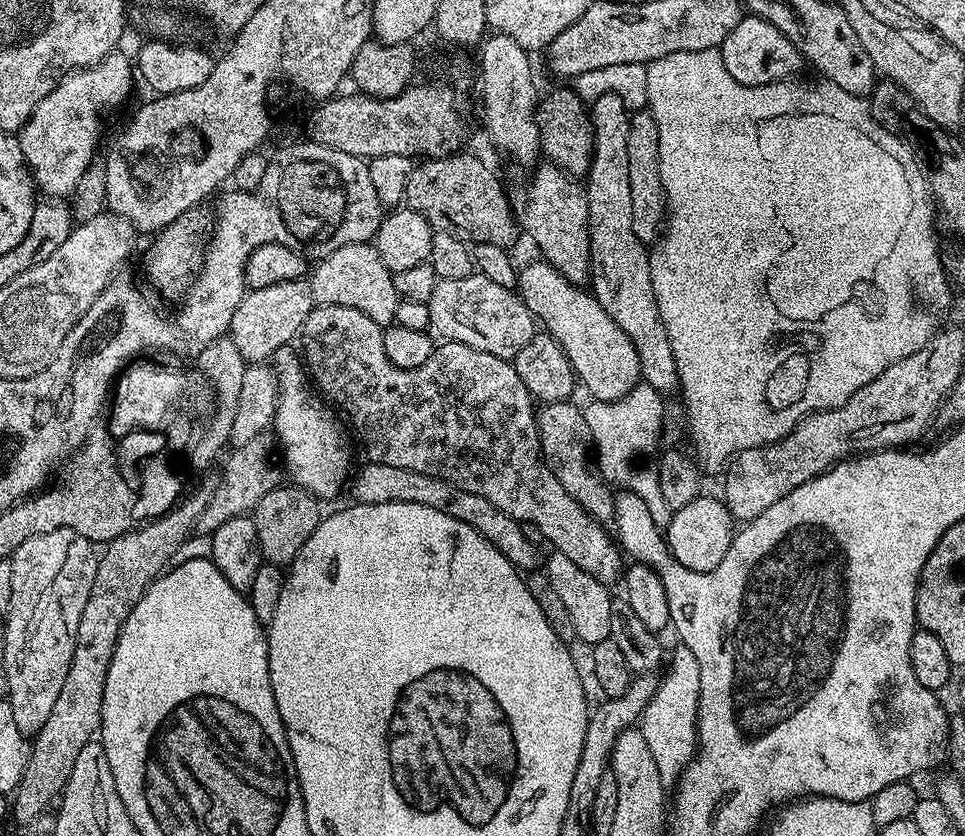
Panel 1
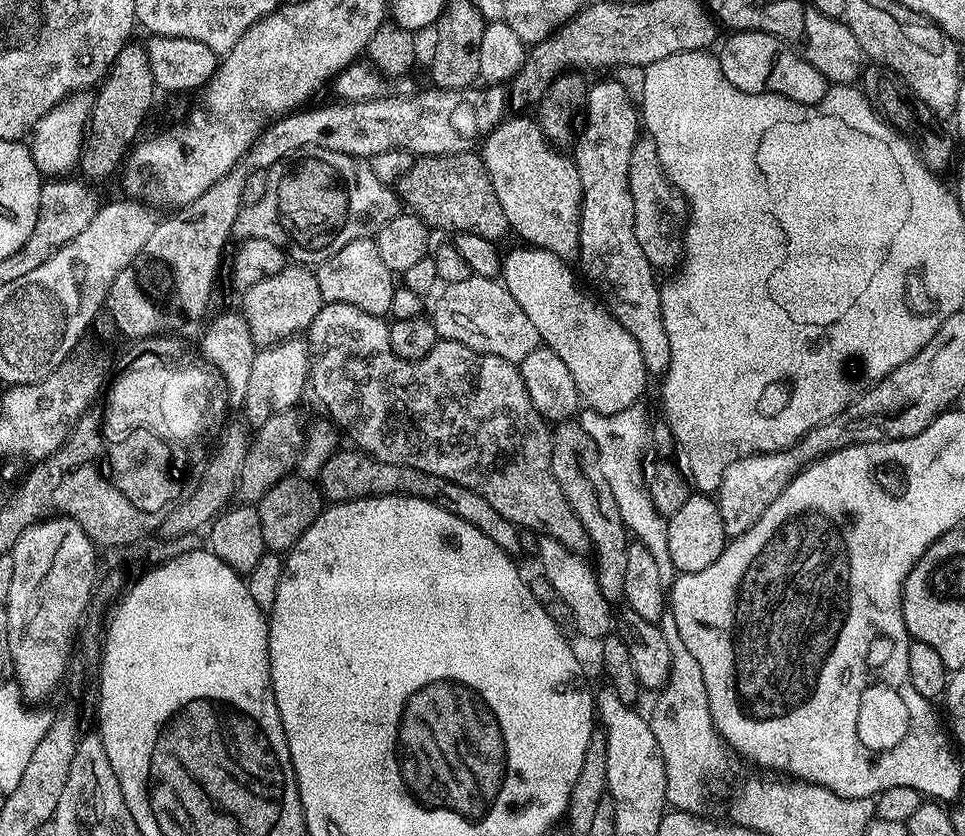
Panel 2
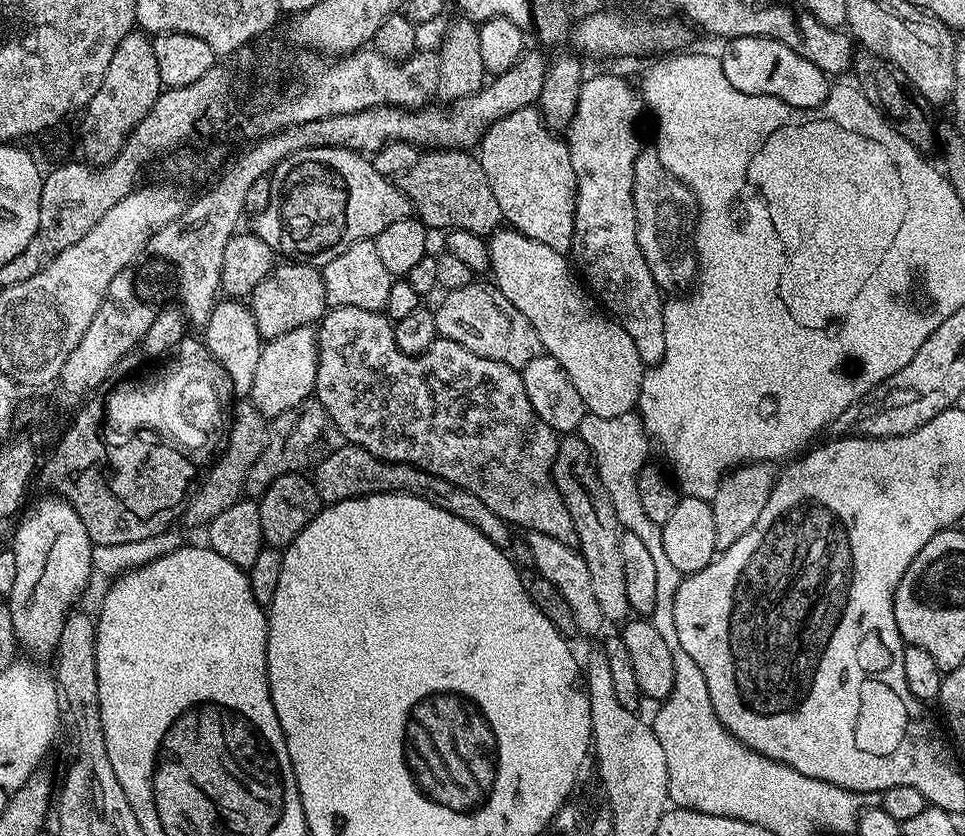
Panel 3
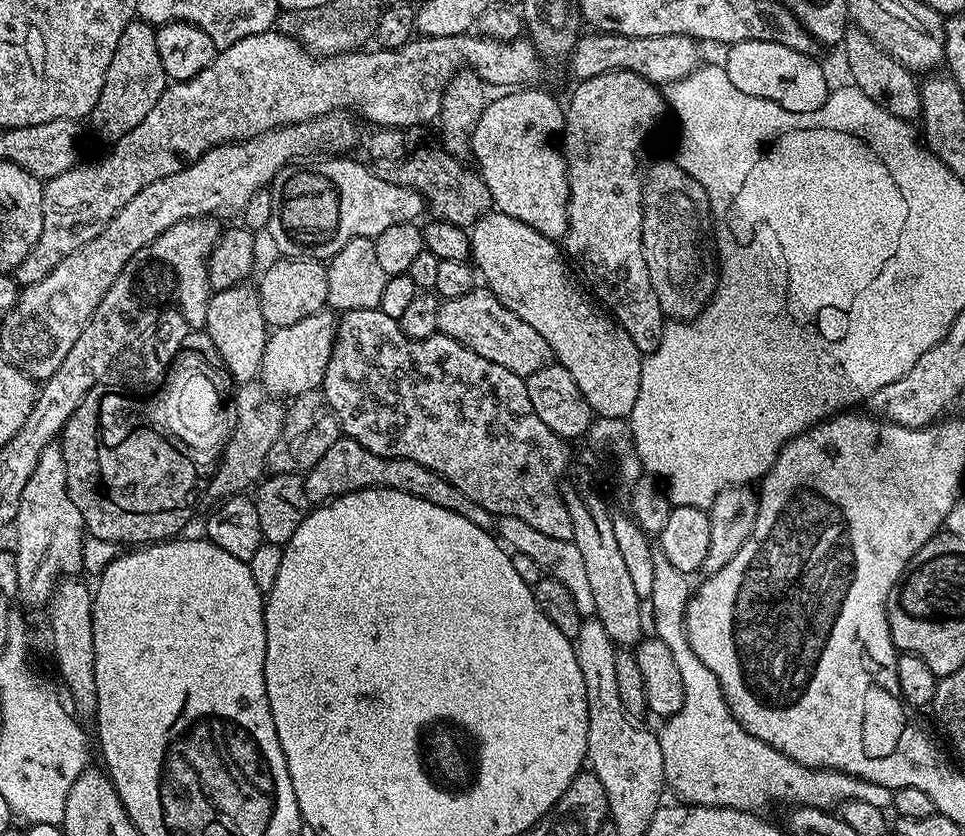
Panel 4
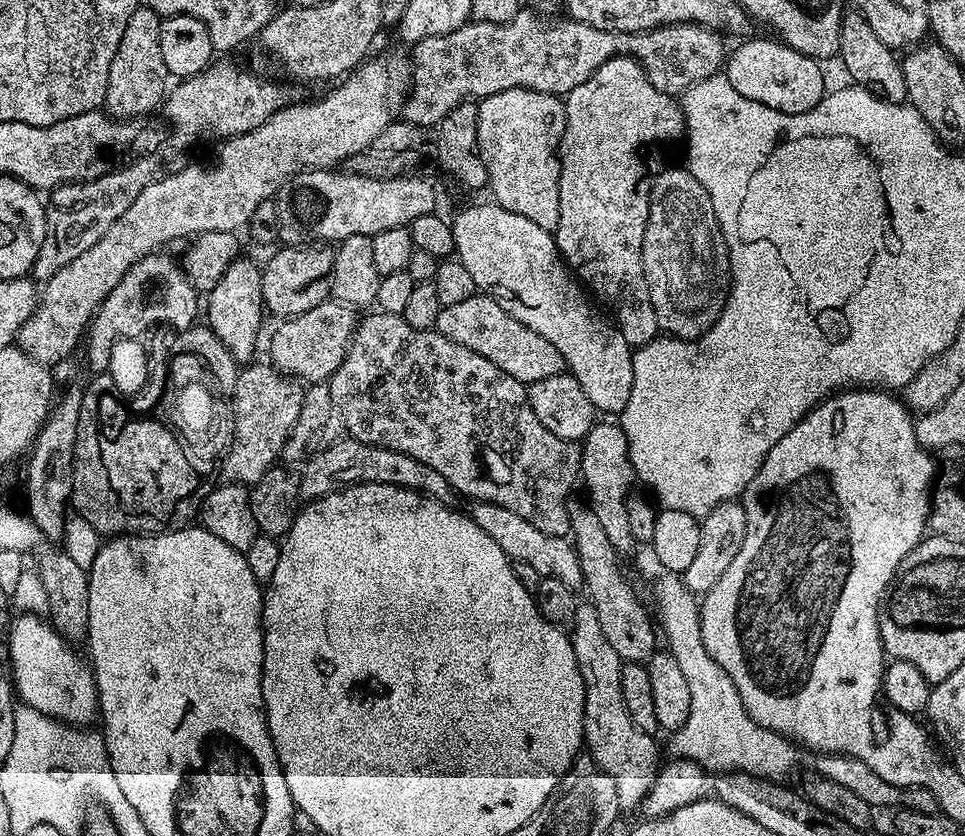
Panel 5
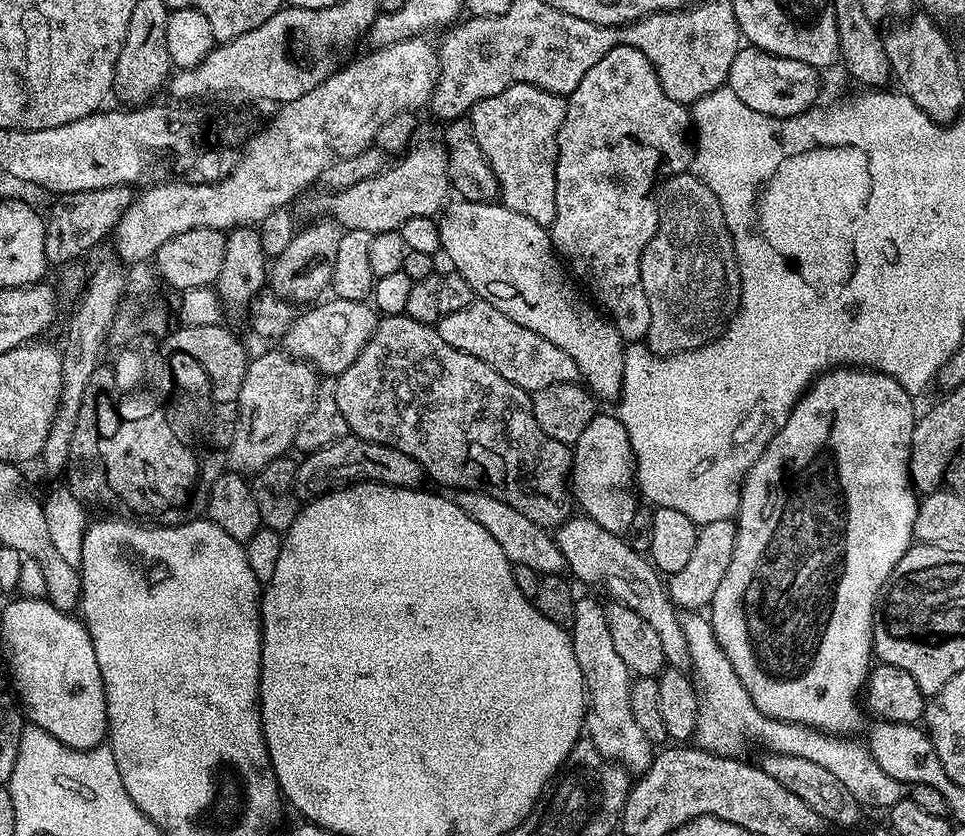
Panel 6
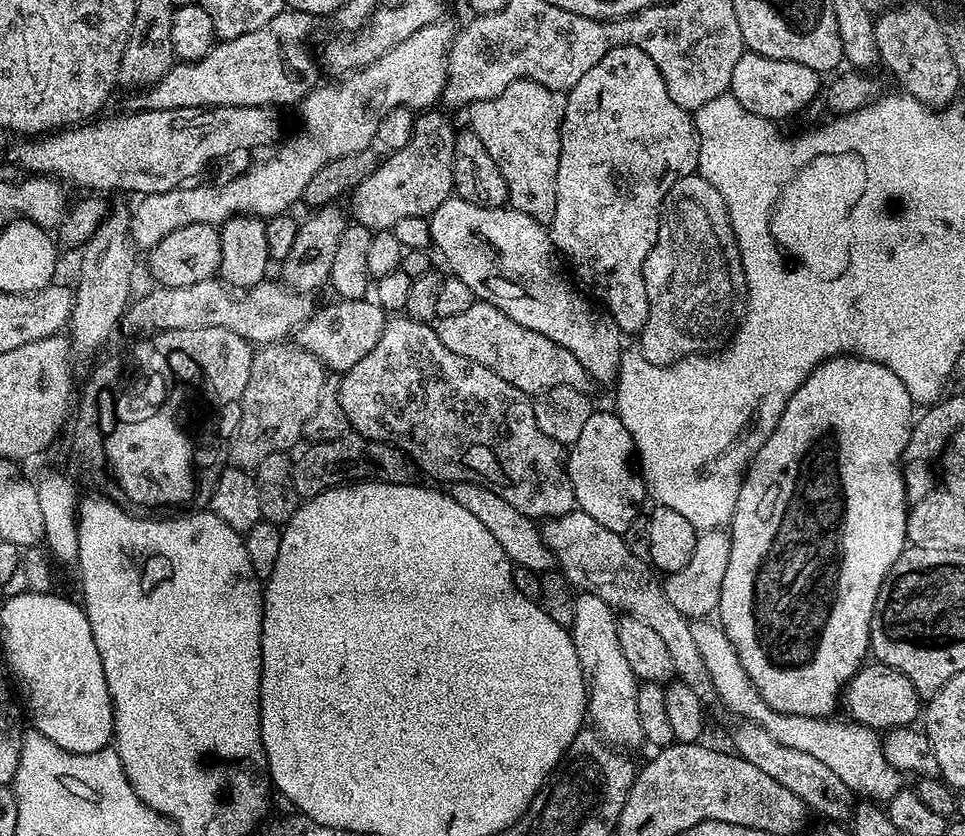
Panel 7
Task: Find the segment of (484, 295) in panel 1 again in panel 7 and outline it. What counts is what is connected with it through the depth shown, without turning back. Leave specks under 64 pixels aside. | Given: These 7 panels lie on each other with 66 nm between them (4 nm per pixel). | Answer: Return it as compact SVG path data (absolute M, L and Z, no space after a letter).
M477 302L462 314L437 319L434 327L446 350L454 350L454 354L462 354L462 358L470 358L470 362L486 366L486 370L494 370L498 378L506 378L506 382L510 382L510 386L518 386L518 390L535 394L554 386L570 386L579 392L589 391L588 371L578 358L574 358L574 354L570 354L570 350L566 350L566 346L550 342L550 338L535 330L526 330L526 326L502 314L498 306Z

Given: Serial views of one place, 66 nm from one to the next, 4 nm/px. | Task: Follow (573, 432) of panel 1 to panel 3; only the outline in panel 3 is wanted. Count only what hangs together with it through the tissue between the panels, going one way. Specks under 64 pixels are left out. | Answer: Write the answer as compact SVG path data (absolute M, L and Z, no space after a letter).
M568 434L556 445L556 455L550 464L552 479L556 481L556 488L560 492L562 502L566 502L566 510L570 510L570 518L576 527L578 551L584 555L584 560L590 570L590 582L594 585L594 594L598 597L598 604L602 606L605 621L629 619L630 609L626 598L626 573L622 567L622 538L624 532L618 522L618 514L614 514L614 502L602 486L602 478L596 469L596 460L588 443L579 434Z

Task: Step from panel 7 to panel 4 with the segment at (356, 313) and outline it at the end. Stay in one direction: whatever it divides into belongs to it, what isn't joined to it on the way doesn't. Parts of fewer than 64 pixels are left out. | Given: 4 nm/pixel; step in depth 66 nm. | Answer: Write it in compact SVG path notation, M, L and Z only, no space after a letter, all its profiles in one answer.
M325 310L315 312L310 318L302 318L302 322L294 322L294 326L275 329L266 342L266 350L262 350L262 366L258 380L264 385L264 389L277 398L295 398L303 392L317 391L323 385L326 366L330 362L330 354L336 341L337 323L337 313Z

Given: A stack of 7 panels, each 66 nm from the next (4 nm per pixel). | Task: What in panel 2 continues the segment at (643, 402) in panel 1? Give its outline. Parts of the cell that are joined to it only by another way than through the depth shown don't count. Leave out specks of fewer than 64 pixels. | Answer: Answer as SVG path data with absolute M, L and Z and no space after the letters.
M639 403L622 410L618 414L598 414L591 410L579 413L578 423L594 438L602 462L602 474L606 474L606 483L610 485L610 494L618 502L622 522L631 535L654 557L658 570L664 581L673 579L674 569L670 558L670 538L668 537L668 517L661 516L660 511L648 496L645 465L640 465L644 456L644 447L648 444L648 412Z

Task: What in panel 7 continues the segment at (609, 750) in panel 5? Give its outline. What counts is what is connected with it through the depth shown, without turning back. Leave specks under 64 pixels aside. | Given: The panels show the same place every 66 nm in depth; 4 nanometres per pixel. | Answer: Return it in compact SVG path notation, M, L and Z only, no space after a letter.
M584 590L576 597L574 622L570 629L574 650L578 650L578 662L582 666L584 682L588 686L588 710L590 724L605 744L617 750L632 750L645 743L642 726L638 722L638 704L636 689L638 681L630 662L622 655L622 646L618 646L617 613L612 605Z

